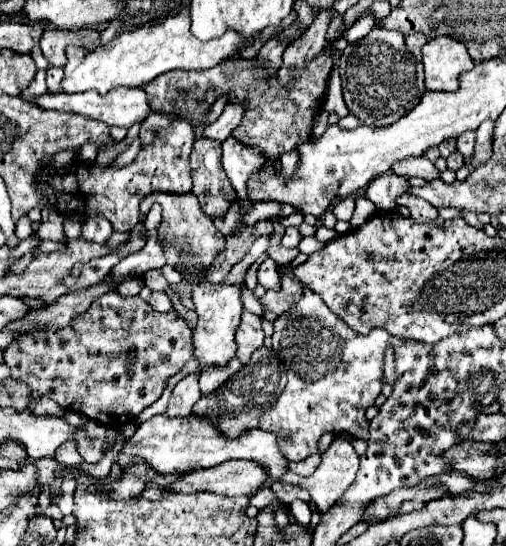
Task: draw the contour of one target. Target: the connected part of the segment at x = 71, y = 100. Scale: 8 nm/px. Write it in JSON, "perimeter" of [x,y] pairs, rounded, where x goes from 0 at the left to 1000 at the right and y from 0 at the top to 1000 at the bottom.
{"perimeter":[[[235,161],[235,165],[219,165],[219,172],[188,172],[184,165],[164,168],[164,172],[101,172],[89,168],[81,176],[69,176],[65,187],[85,198],[85,201],[109,201],[109,205],[144,205],[144,209],[160,209],[196,223],[208,223],[215,231],[243,231],[243,234],[259,234],[267,223],[287,220],[294,209],[294,190],[291,190],[291,172],[283,168],[283,161]]]}

